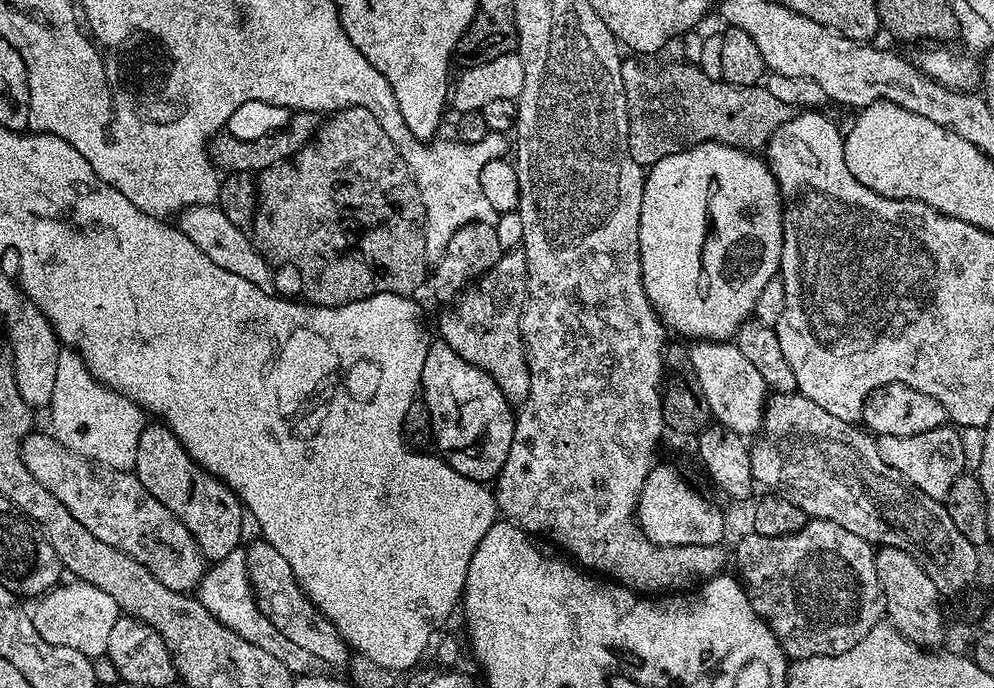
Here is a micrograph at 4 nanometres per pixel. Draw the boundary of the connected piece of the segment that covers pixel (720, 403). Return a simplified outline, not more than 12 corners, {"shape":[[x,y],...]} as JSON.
{"shape":[[696,342],[715,423],[752,438],[770,389],[734,342]]}

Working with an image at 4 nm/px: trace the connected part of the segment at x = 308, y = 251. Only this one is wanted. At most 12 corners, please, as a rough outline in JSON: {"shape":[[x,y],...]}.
{"shape":[[342,108],[258,176],[250,239],[324,308],[415,293],[424,203]]}

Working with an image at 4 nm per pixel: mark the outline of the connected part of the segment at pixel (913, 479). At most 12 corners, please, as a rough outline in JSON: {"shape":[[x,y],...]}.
{"shape":[[945,426],[882,436],[886,466],[944,502],[965,471],[964,440]]}

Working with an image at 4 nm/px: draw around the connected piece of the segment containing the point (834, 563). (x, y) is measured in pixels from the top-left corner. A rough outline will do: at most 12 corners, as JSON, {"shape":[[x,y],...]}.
{"shape":[[846,526],[748,534],[738,576],[789,661],[842,654],[886,616]]}

